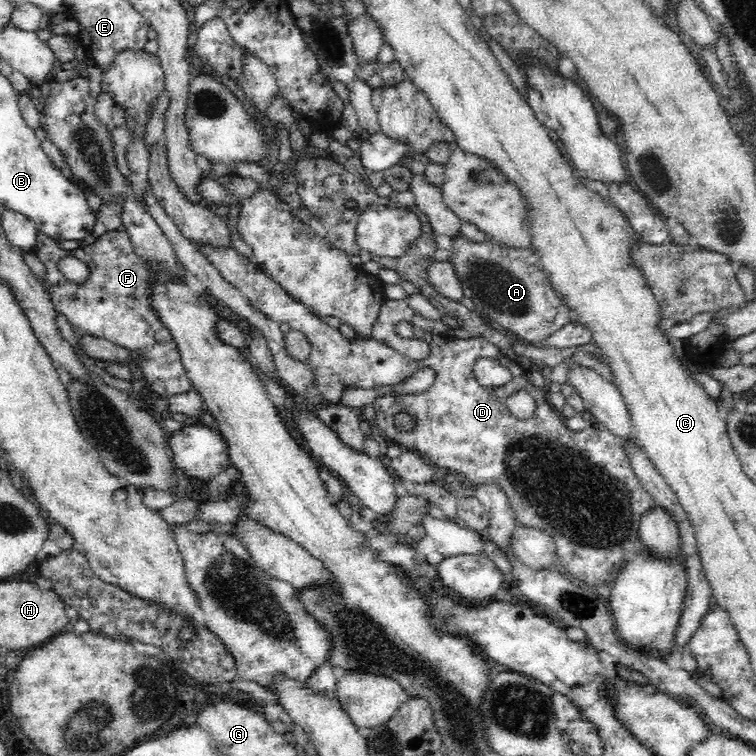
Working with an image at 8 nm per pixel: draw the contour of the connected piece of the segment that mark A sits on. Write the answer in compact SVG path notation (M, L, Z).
M462 233L451 236L450 251L452 257L448 262L454 266L463 294L472 299L477 314L490 323L496 320L496 324L500 322L526 342L540 346L542 340L570 322L568 308L556 297L546 275L540 271L536 252L525 247L506 249L490 241L473 242Z

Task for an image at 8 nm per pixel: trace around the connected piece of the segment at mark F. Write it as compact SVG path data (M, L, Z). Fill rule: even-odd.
M116 229L101 234L96 240L76 250L62 250L53 238L42 232L36 234L36 246L33 253L46 266L47 276L43 289L52 296L52 305L56 312L62 312L72 328L81 328L86 335L104 338L115 345L146 358L147 379L143 383L153 386L154 392L162 397L185 394L193 387L187 372L181 363L181 353L170 331L162 325L161 316L153 306L154 285L157 275L136 255L133 244L126 231ZM67 256L88 265L90 278L84 284L75 284L64 277L58 264Z

